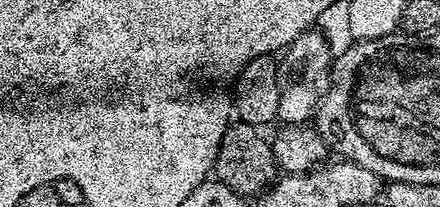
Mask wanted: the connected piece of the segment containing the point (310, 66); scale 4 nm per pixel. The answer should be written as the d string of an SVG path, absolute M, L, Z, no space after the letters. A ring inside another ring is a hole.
M317 28L305 30L292 40L290 46L286 47L281 57L277 59L277 63L276 84L280 88L277 121L287 126L309 123L315 117L319 104L326 97L327 90L332 86L332 55L328 40Z

